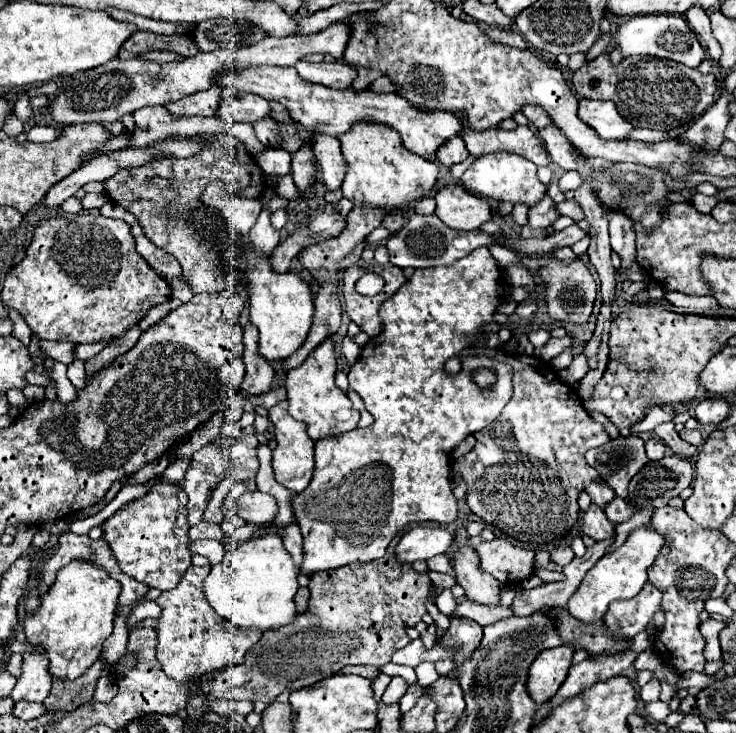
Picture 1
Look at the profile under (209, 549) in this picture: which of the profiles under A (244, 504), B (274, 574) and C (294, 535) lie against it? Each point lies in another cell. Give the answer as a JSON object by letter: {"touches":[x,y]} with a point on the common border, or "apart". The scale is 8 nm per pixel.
{"A":"apart","B":{"touches":[221,559]},"C":"apart"}

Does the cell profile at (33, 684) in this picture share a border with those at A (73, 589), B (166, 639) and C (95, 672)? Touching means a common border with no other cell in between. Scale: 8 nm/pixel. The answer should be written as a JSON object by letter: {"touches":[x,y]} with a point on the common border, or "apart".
{"A":{"touches":[48,661]},"B":"apart","C":{"touches":[49,689]}}

